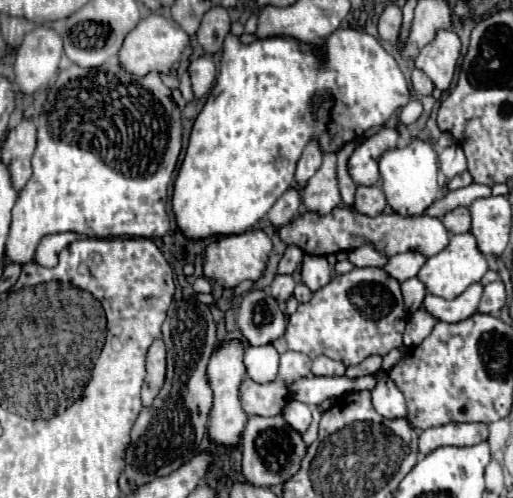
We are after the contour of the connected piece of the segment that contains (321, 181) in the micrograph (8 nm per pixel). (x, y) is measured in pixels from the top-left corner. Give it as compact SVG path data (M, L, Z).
M327 152L323 156L321 168L315 176L309 178L303 190L303 204L307 210L315 214L329 214L333 208L341 204L339 188L337 188L337 174L335 174L335 154Z

